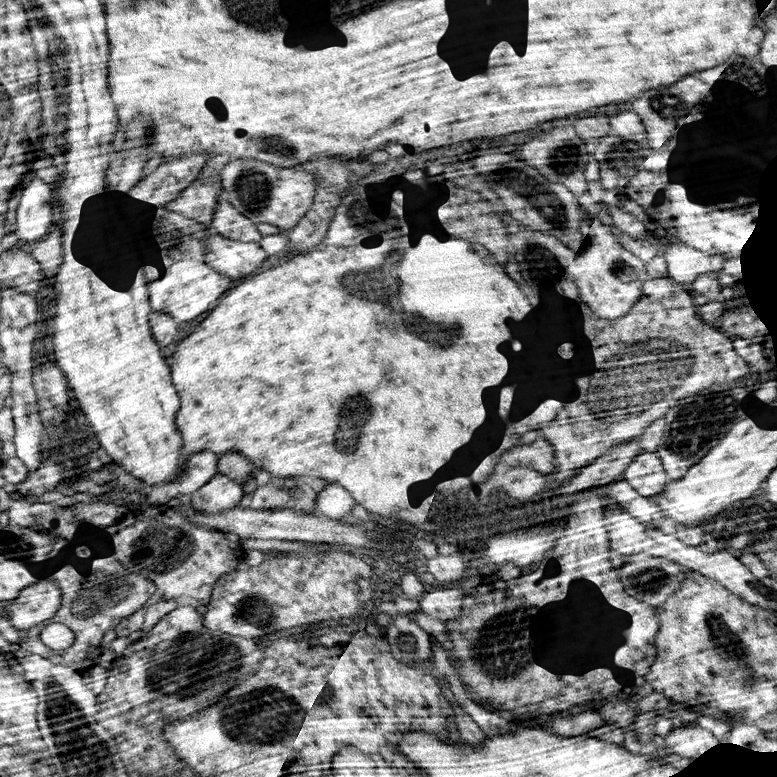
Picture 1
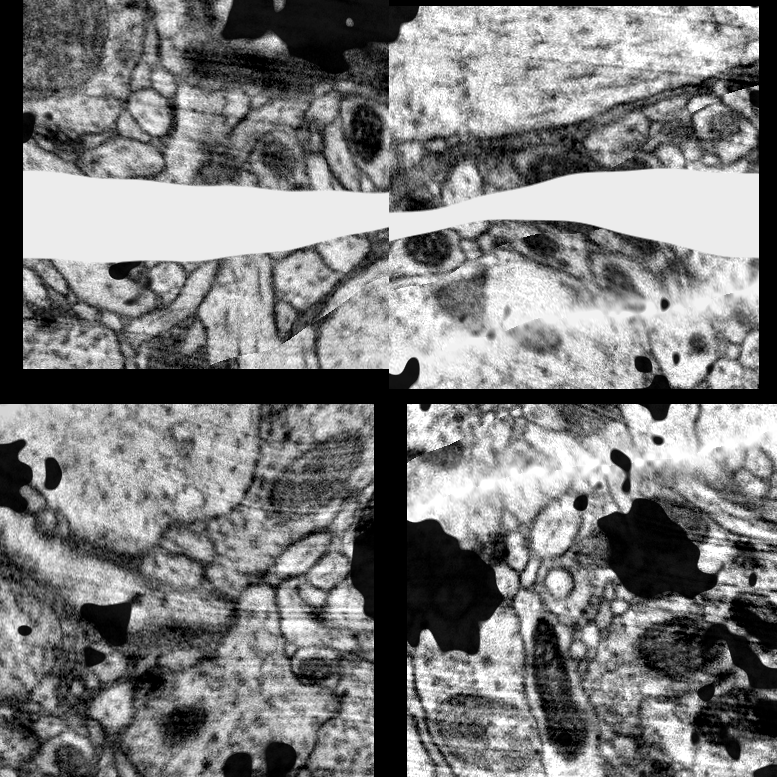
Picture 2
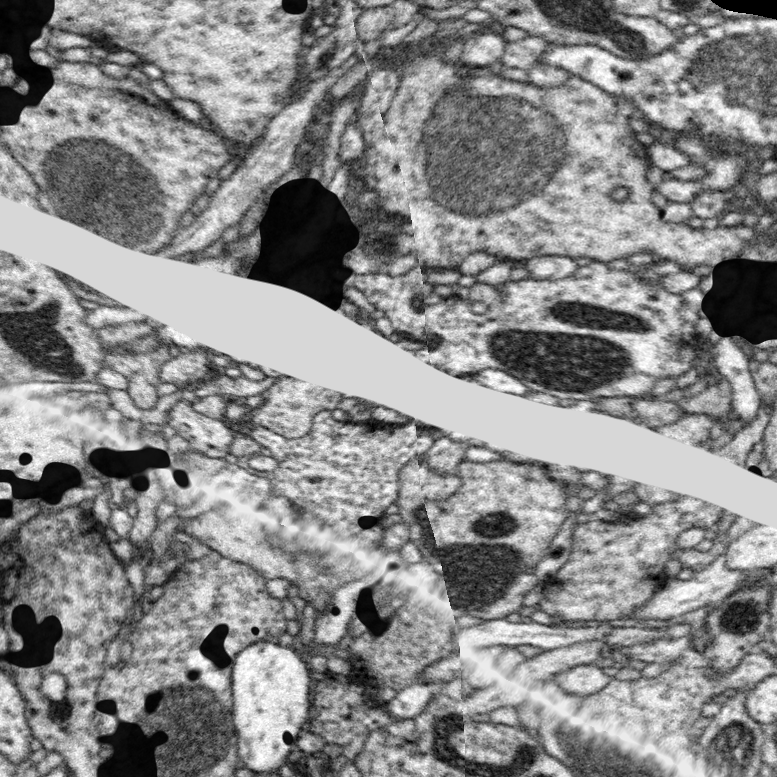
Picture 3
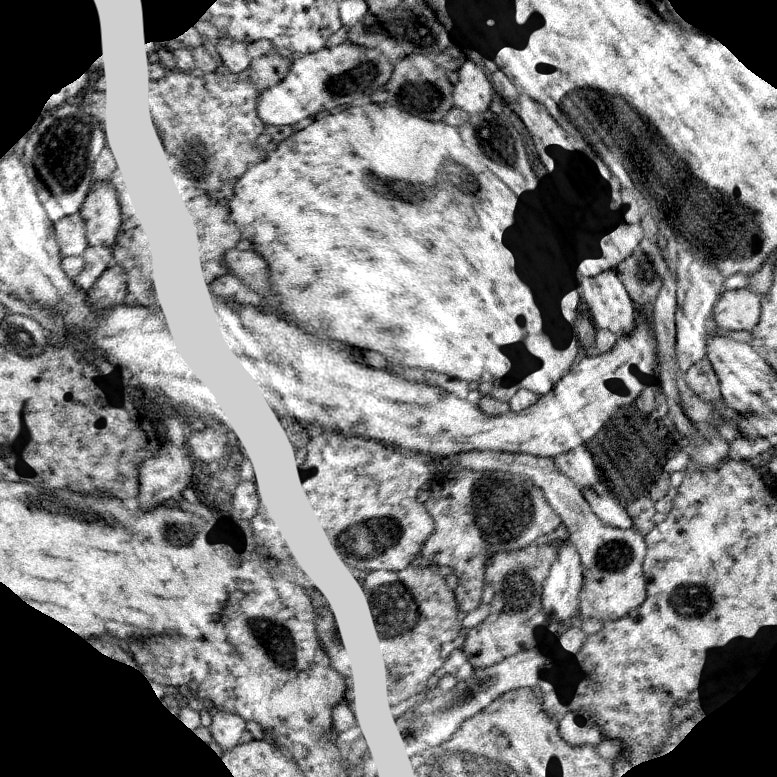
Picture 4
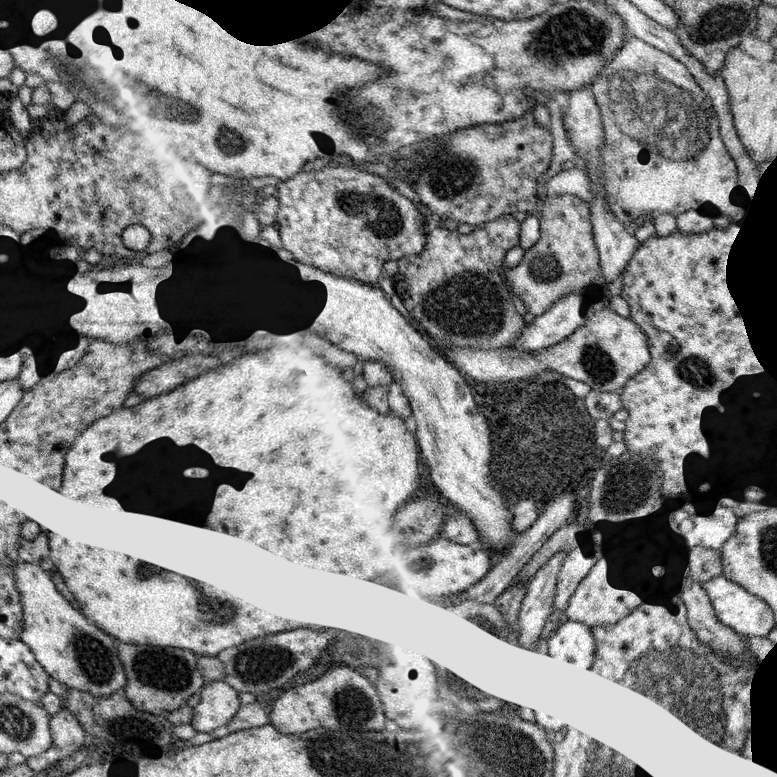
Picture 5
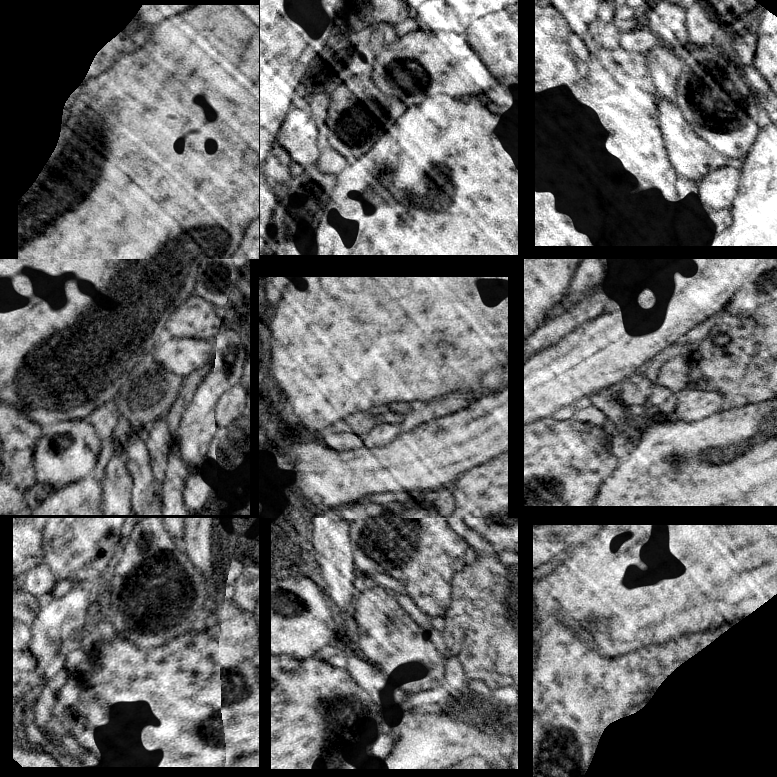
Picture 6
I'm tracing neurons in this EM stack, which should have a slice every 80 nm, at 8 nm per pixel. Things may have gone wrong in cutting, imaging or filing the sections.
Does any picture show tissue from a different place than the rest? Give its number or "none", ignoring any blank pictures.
3

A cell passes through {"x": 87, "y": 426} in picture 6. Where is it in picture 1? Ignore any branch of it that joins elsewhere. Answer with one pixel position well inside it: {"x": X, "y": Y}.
{"x": 36, "y": 209}

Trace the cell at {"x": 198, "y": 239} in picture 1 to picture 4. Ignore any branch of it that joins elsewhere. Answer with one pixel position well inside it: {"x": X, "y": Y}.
{"x": 641, "y": 278}

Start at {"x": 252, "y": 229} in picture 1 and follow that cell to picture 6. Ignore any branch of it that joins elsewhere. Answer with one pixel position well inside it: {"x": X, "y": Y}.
{"x": 195, "y": 316}

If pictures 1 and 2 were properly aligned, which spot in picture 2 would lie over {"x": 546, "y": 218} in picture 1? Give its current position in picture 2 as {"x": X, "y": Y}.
{"x": 642, "y": 263}

